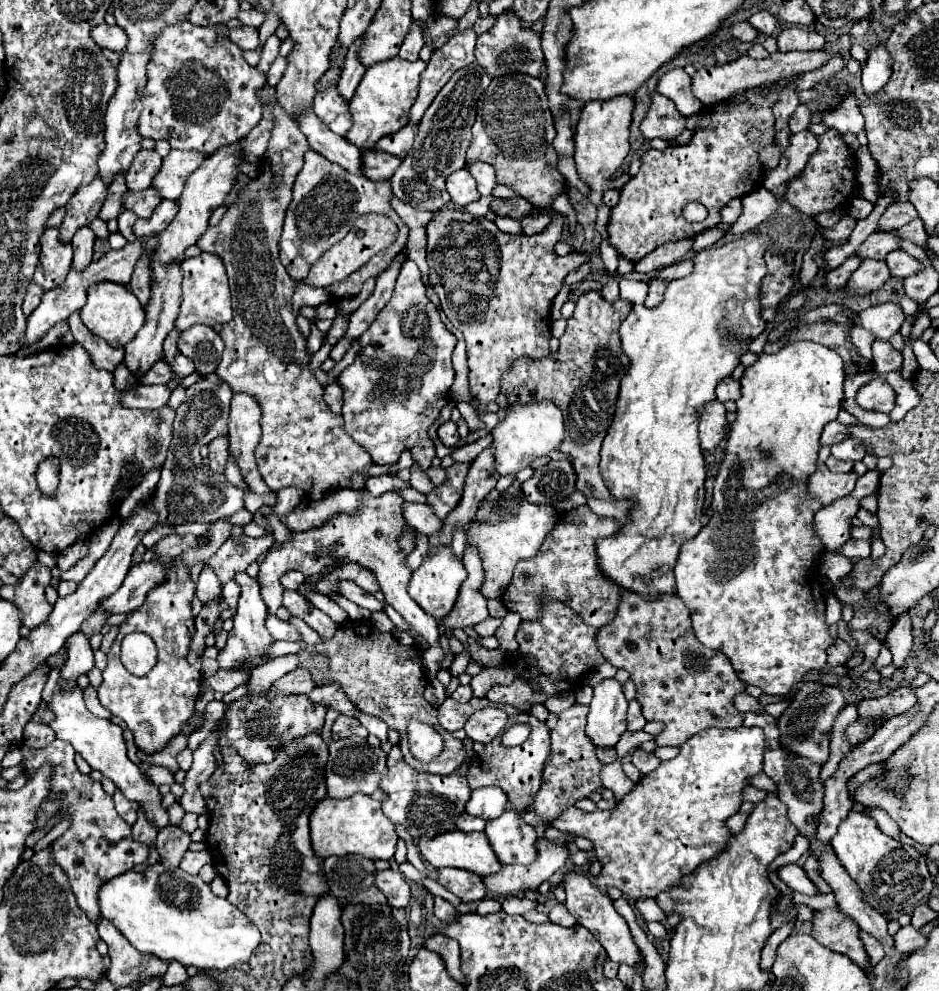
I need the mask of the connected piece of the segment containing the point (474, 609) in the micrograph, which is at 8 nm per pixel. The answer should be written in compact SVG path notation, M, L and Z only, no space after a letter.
M466 547L464 567L468 571L468 577L462 583L460 597L458 597L454 609L440 621L440 625L444 625L446 629L474 627L488 617L488 607L486 607L488 599L484 595L480 595L480 591L478 591L482 585L482 579L484 579L484 571L482 571L482 561L480 561L476 549Z

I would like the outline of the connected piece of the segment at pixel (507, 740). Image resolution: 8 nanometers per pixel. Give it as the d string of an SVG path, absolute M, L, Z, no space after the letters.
M516 724L511 726L502 736L502 744L507 747L521 745L530 734L528 724Z

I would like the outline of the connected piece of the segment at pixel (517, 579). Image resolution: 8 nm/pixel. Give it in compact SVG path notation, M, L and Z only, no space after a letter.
M580 505L564 513L548 539L540 545L540 551L534 559L524 559L516 563L512 581L504 593L504 607L518 613L522 619L536 619L538 615L538 597L540 599L558 599L574 609L582 621L590 627L604 627L608 619L616 615L620 601L620 589L608 581L596 565L596 539L616 533L614 519L598 519L588 505Z

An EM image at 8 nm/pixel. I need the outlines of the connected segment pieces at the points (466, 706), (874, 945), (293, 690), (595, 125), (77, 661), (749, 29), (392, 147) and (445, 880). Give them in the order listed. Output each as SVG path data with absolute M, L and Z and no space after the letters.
M472 697L468 703L456 703L454 699L446 699L438 707L438 721L446 731L456 731L462 729L464 723L472 713L476 713L478 707L486 707L486 699L476 699Z
M860 931L860 939L862 939L862 943L864 943L864 949L866 949L866 955L868 955L868 963L870 963L870 965L876 965L876 963L884 957L882 945L880 945L872 935L868 935L868 933L864 933L864 931Z
M296 669L288 675L284 675L282 679L278 679L272 685L272 691L276 691L276 695L296 695L296 693L310 693L316 687L316 683L310 677L308 669Z
M618 95L610 101L590 101L586 103L578 127L576 127L576 137L574 137L574 161L580 179L588 185L588 201L590 203L602 203L604 191L610 189L610 177L616 173L616 169L622 165L626 159L630 145L628 145L628 135L630 135L630 121L632 121L632 109L634 109L634 99L628 95Z
M78 631L68 639L68 661L60 671L60 679L68 679L76 683L78 677L88 673L92 667L94 667L94 655L88 637Z
M738 23L738 25L734 25L732 27L732 35L736 37L736 39L740 39L740 41L744 41L744 43L752 43L752 41L756 41L758 39L758 31L750 25L750 23Z
M406 125L402 127L396 135L390 135L386 139L380 139L376 143L376 149L378 151L386 151L386 153L392 153L400 159L404 159L408 155L408 151L412 149L412 143L414 143L414 137L418 133L418 125Z
M440 869L438 881L442 887L446 887L454 895L458 895L464 903L482 901L488 895L488 891L484 887L484 879L480 879L480 875L472 875L472 871Z

